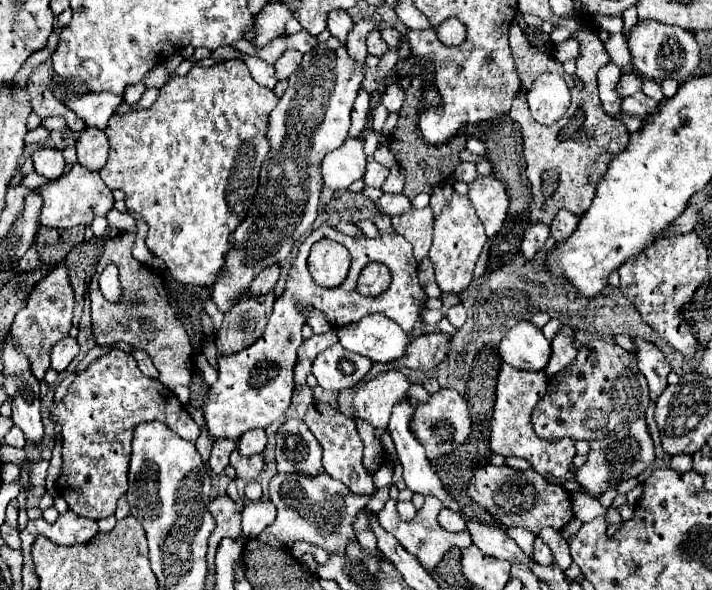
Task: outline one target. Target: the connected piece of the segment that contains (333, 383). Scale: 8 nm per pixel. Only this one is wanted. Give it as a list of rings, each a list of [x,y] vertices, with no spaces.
[[[340,344],[320,352],[312,364],[312,374],[324,390],[340,392],[354,388],[372,368],[372,360],[356,352],[348,352]]]

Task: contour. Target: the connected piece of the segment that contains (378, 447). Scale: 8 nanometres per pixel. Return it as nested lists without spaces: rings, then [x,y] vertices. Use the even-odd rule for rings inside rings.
[[[356,420],[356,426],[358,426],[358,434],[364,442],[364,468],[368,468],[370,474],[374,474],[384,462],[382,442],[380,442],[380,438],[376,438],[372,424],[368,424],[366,420]]]

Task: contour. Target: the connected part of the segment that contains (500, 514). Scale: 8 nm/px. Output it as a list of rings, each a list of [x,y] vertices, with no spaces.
[[[482,466],[468,484],[468,496],[488,510],[504,528],[520,526],[538,534],[544,526],[562,530],[574,518],[570,494],[564,492],[560,484],[546,482],[536,470],[520,472],[510,466]]]

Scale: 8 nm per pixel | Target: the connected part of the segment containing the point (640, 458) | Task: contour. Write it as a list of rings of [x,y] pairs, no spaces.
[[[642,416],[640,420],[634,420],[632,424],[620,424],[620,428],[610,432],[610,436],[606,440],[590,442],[590,452],[586,456],[586,464],[576,470],[576,480],[584,490],[588,490],[588,494],[598,496],[606,488],[614,488],[620,480],[642,474],[654,462],[654,458],[656,458],[654,442],[650,438],[646,418]]]

